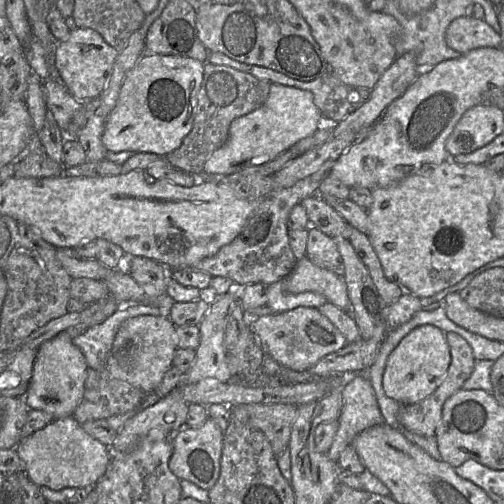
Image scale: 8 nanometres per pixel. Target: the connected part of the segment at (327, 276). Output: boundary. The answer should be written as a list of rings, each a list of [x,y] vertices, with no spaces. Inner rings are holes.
[[[307,256],[297,260],[291,273],[284,279],[285,292],[297,294],[313,291],[321,294],[327,302],[332,303],[344,311],[350,311],[350,299],[343,277],[332,271],[314,265]]]

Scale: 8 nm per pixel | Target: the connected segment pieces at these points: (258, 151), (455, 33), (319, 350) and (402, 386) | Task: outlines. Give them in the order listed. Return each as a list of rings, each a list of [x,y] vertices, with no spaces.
[[[271,84],[268,98],[261,107],[233,120],[228,139],[210,155],[203,172],[206,175],[230,175],[248,167],[262,166],[311,136],[324,122],[310,91]]]
[[[462,16],[448,25],[445,41],[448,47],[465,54],[477,48],[499,47],[501,37],[484,19]]]
[[[297,307],[281,313],[251,319],[252,330],[259,337],[265,355],[297,372],[309,371],[320,359],[346,344],[346,338],[336,326],[314,307]]]
[[[424,324],[412,329],[390,353],[383,373],[385,394],[400,404],[414,404],[431,395],[447,374],[451,354],[446,334],[439,327]]]

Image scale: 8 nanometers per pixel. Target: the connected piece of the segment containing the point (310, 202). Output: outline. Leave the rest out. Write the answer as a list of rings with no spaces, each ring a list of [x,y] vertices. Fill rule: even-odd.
[[[319,195],[303,199],[300,204],[306,209],[309,224],[326,235],[349,239],[349,225],[346,220]]]

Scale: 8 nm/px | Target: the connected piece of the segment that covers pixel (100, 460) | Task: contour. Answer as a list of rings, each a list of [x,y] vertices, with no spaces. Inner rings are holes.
[[[72,416],[53,420],[21,440],[15,449],[25,464],[24,474],[36,485],[55,491],[95,486],[105,475],[112,459],[111,448],[84,432],[81,424]]]

